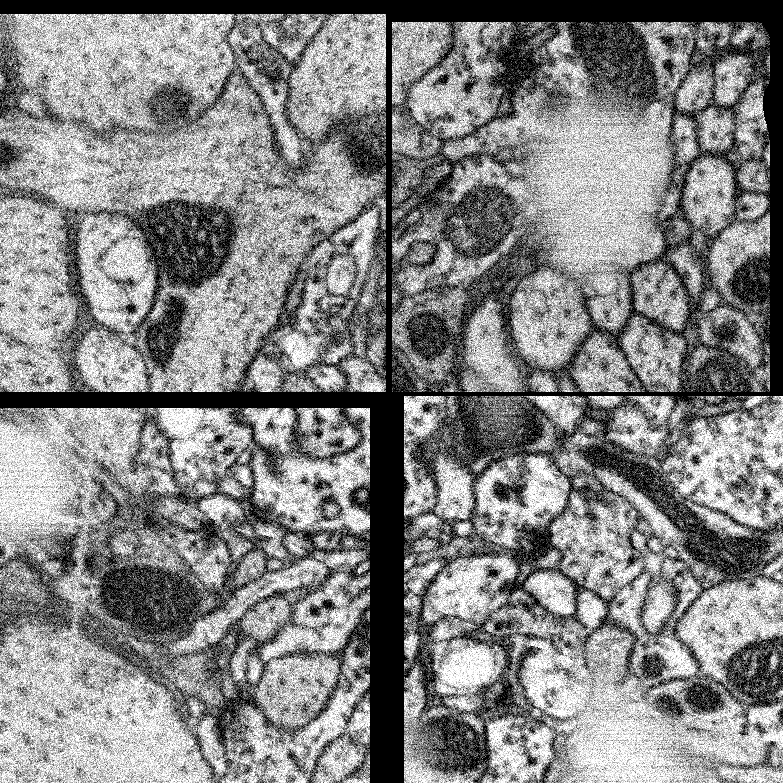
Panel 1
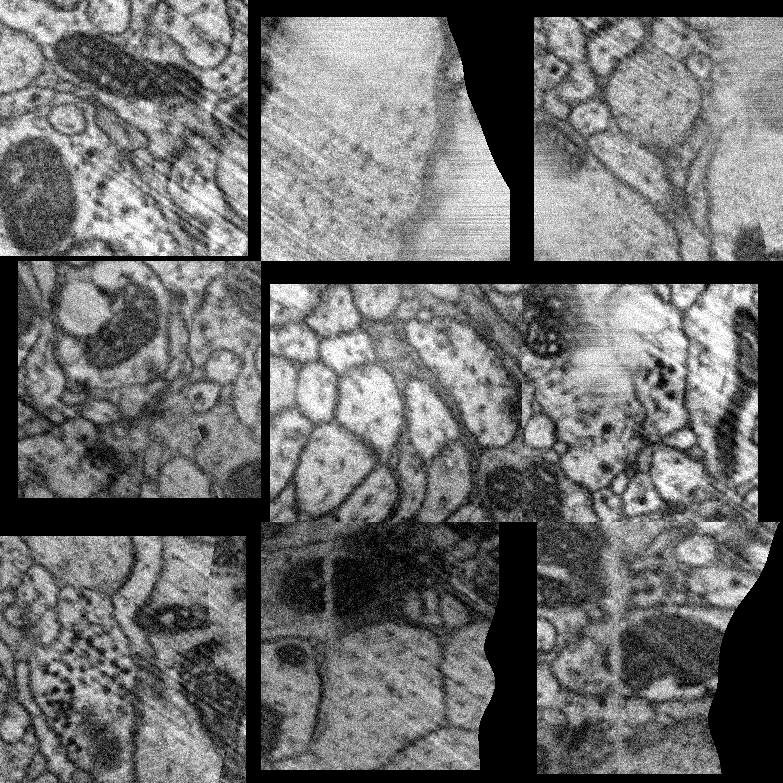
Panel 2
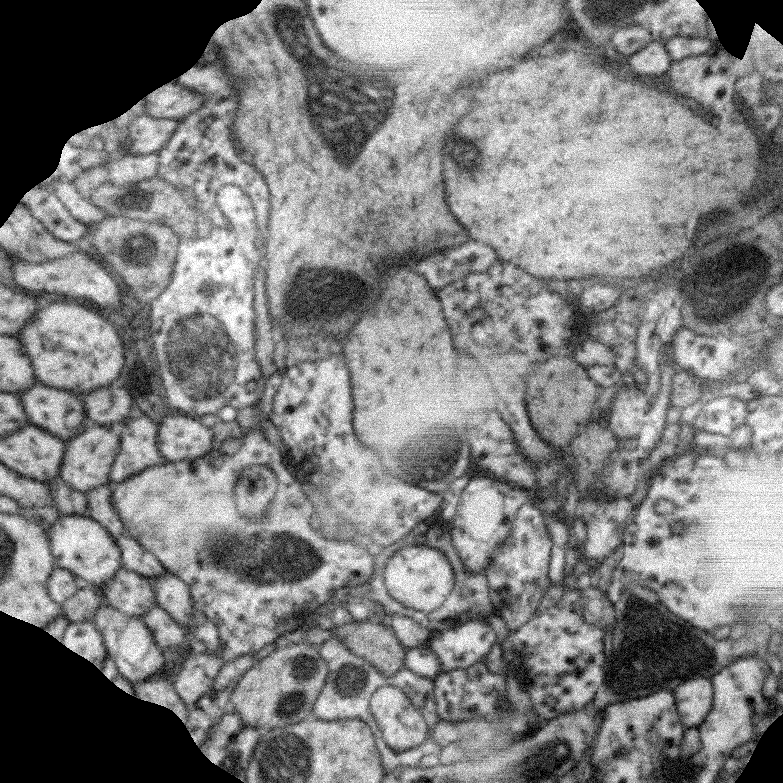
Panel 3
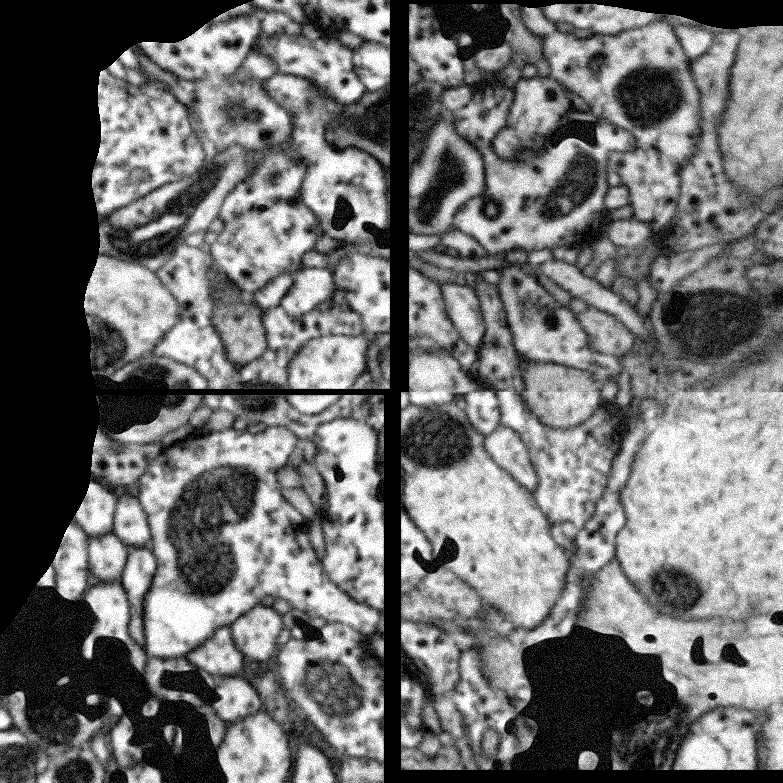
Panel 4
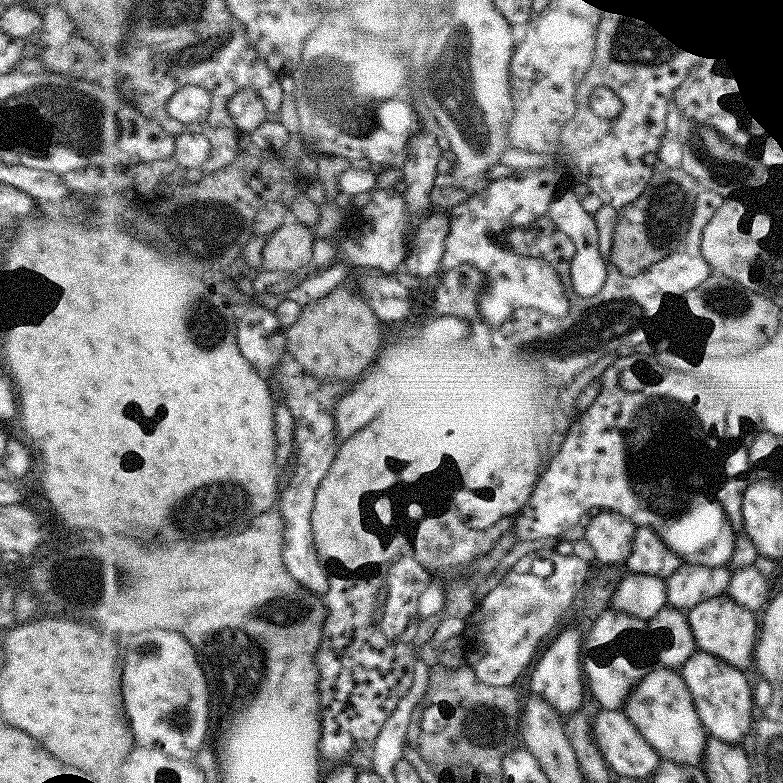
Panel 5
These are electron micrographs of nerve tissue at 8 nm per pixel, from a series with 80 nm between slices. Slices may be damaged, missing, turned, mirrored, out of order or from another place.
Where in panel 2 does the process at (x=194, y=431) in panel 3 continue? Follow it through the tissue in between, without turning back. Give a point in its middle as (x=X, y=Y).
(x=375, y=294)

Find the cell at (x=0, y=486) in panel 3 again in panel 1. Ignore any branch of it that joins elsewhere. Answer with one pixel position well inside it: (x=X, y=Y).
(x=688, y=262)

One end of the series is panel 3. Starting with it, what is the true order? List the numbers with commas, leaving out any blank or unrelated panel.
3, 1, 4, 5, 2

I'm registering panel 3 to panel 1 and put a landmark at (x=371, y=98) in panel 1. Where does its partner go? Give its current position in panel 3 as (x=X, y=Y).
(x=360, y=328)

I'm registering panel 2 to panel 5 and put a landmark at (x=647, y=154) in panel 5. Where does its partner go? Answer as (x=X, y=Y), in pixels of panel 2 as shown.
(x=558, y=441)

